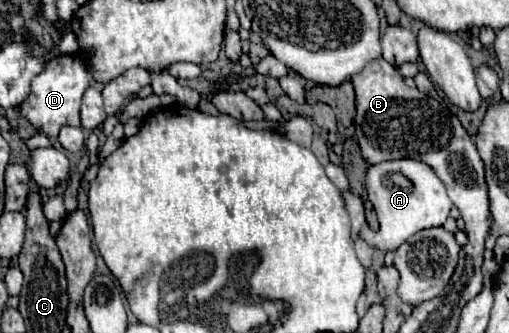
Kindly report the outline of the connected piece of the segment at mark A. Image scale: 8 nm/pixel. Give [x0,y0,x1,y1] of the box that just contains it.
[366,159,452,251]

